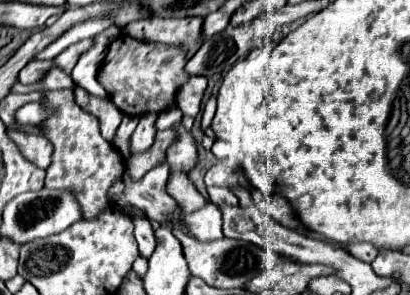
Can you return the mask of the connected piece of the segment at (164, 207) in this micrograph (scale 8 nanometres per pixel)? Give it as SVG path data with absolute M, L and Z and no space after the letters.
M166 162L145 173L139 181L133 181L125 171L121 177L117 177L113 189L109 189L109 201L113 201L117 209L123 209L123 205L133 205L149 219L171 223L171 215L177 203L173 203L173 197L169 197L165 189L167 177L169 165Z

